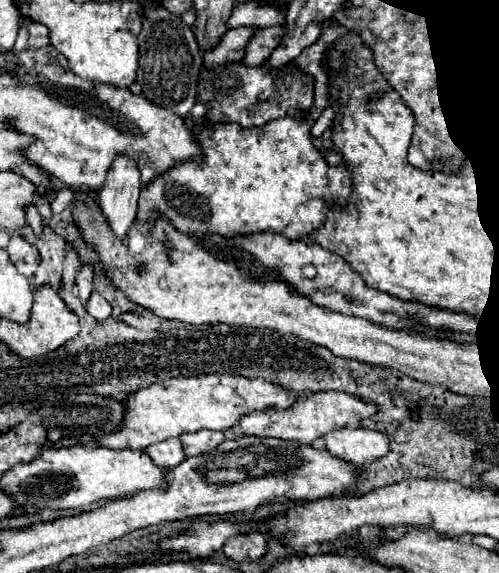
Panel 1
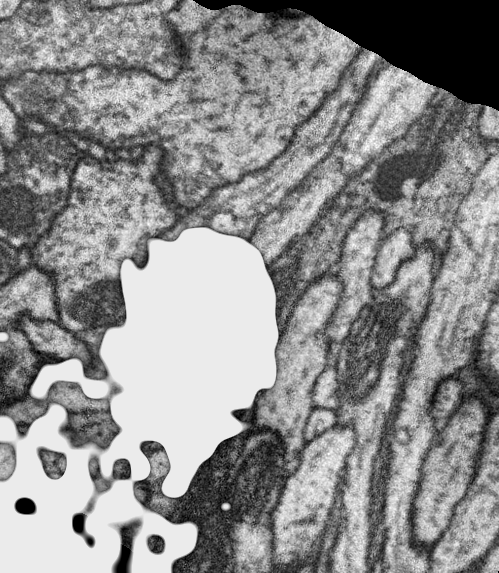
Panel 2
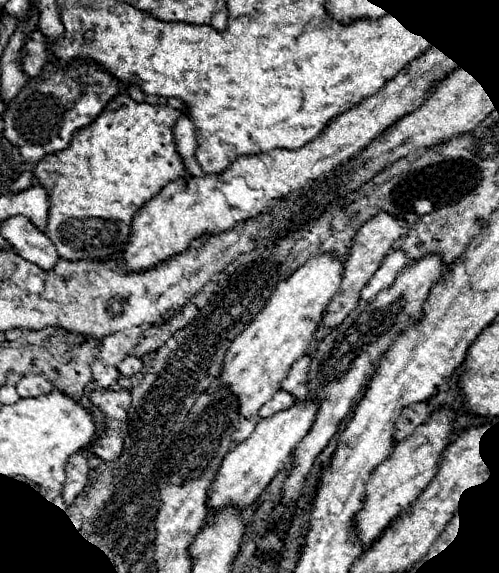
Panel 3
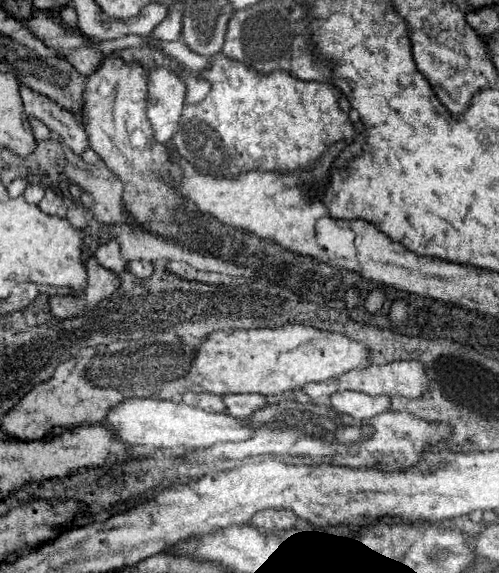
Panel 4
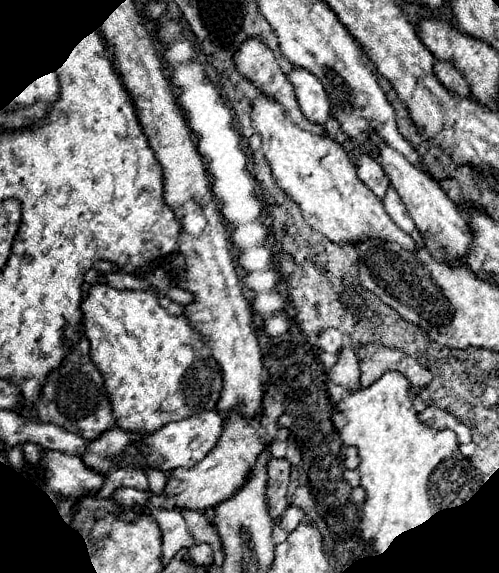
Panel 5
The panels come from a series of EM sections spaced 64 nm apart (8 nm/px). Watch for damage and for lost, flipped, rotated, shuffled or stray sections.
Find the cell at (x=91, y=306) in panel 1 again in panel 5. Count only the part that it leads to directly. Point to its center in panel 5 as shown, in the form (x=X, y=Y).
(x=331, y=340)

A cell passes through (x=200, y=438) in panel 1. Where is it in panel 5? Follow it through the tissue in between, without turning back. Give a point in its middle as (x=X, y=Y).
(x=369, y=169)

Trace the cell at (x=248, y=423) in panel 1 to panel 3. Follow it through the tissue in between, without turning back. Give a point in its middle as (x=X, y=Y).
(x=373, y=243)

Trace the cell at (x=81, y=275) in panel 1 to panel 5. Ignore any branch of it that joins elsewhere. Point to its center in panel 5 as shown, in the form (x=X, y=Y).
(x=345, y=371)

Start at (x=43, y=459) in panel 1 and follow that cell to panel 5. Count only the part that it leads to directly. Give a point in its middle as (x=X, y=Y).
(x=438, y=217)

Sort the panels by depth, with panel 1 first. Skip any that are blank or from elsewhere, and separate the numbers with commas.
1, 2, 3, 4, 5

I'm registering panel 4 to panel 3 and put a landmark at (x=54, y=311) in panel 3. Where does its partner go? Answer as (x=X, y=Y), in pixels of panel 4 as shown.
(x=128, y=172)

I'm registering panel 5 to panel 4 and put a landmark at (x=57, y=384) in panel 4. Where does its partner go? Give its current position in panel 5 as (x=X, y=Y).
(x=480, y=340)

